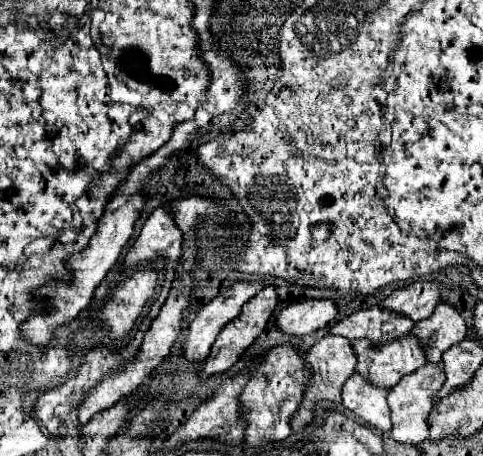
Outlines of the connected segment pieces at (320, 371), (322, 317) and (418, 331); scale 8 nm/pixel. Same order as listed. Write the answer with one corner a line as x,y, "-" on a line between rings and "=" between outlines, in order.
325,335
321,341
317,341
311,351
305,357
305,367
311,367
311,385
307,387
307,393
303,393
303,401
299,403
299,411
295,413
295,417
291,417
291,429
297,433
301,431
305,425
309,425
313,421
313,409
319,401
333,401
333,403
341,403
341,389
343,383
347,381
347,377
353,375
355,369
355,353
351,349
351,341
343,339
343,337
335,337
335,335
=
329,299
301,301
287,305
275,319
275,327
285,335
309,335
327,327
337,315
337,305
=
439,303
429,319
415,323
413,335
423,345
427,361
439,363
443,351
465,339
467,327
457,309
447,303

